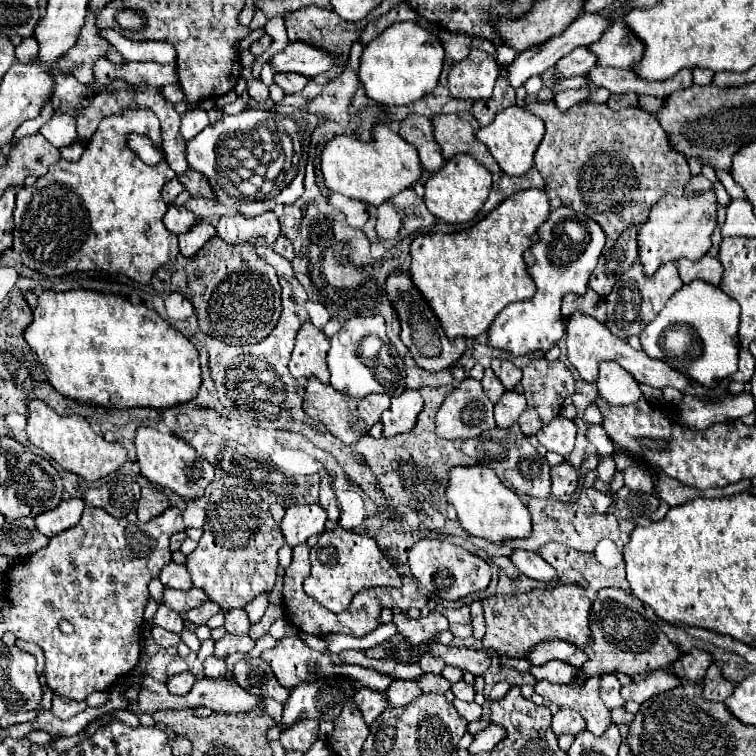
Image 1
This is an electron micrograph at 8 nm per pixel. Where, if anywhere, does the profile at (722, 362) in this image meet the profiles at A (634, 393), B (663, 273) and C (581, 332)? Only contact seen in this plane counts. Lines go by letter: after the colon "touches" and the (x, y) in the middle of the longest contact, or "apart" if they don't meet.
A: apart
B: touches (661, 310)
C: touches (667, 364)

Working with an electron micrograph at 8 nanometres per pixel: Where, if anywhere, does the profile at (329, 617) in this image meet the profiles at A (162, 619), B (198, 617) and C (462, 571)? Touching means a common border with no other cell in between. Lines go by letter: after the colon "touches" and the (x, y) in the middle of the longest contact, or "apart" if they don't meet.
A: apart
B: apart
C: touches (420, 585)

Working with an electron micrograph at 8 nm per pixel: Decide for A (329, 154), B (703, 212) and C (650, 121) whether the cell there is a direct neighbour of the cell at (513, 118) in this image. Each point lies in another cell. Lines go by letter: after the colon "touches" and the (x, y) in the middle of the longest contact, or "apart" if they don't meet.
A: apart
B: apart
C: touches (544, 130)

